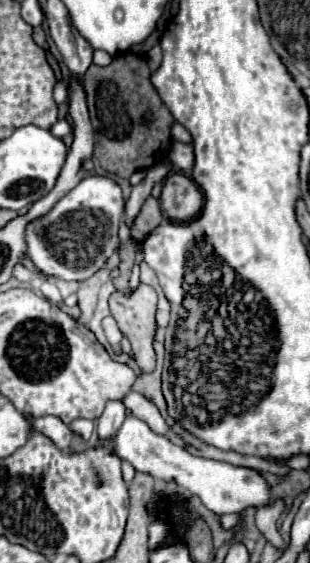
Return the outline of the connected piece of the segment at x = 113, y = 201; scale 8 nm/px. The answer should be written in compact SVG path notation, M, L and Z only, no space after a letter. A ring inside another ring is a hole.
M92 174L70 190L42 218L26 228L28 258L46 274L62 280L86 280L98 272L118 248L118 226L124 212L124 196L118 182Z

